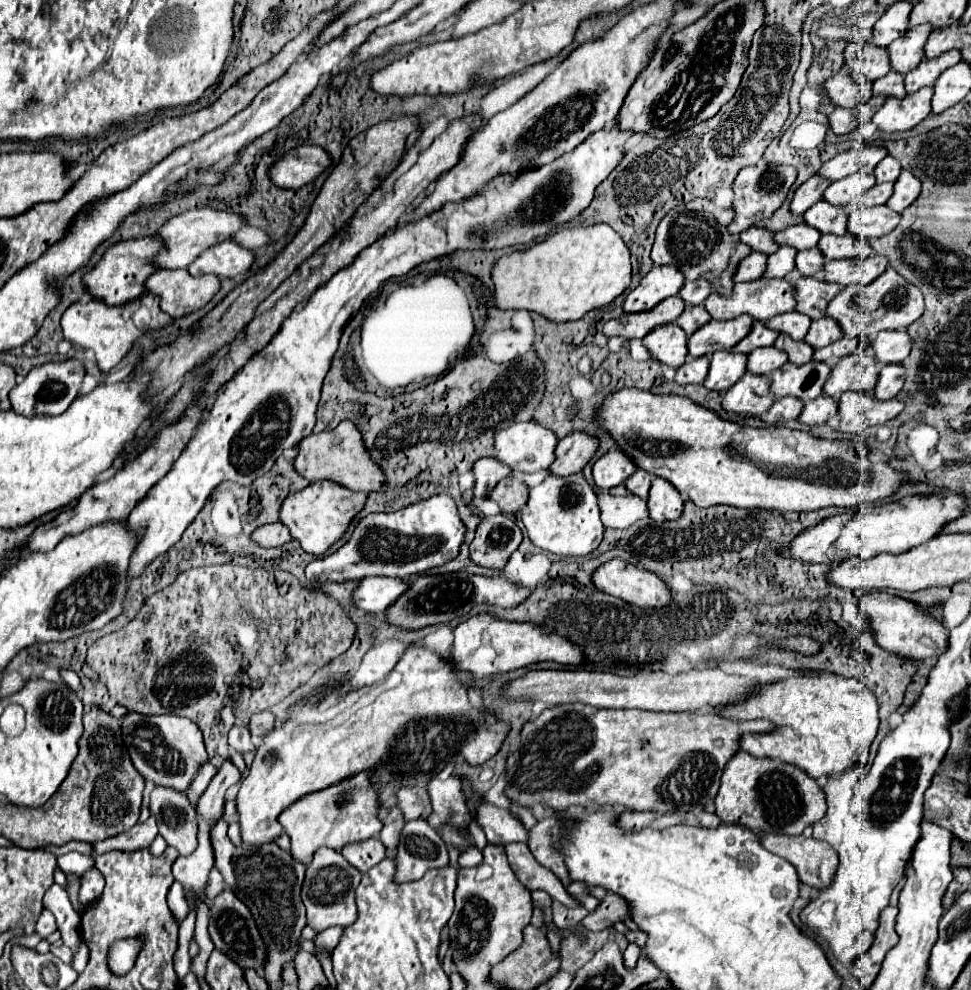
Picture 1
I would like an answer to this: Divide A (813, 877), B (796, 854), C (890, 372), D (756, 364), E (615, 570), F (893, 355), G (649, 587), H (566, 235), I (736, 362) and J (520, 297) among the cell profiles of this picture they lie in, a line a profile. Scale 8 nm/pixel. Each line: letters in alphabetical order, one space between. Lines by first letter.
A B
C
D
E G
F
H J
I

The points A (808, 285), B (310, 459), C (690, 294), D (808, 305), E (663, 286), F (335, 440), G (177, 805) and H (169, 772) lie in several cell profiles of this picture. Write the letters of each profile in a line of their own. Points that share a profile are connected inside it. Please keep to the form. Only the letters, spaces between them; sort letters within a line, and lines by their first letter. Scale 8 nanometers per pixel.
A D
B F
C
E
G
H

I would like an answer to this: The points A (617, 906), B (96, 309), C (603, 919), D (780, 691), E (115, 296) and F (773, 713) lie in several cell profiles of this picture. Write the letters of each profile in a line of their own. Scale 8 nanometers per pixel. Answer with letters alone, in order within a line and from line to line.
A C
B
D F
E

